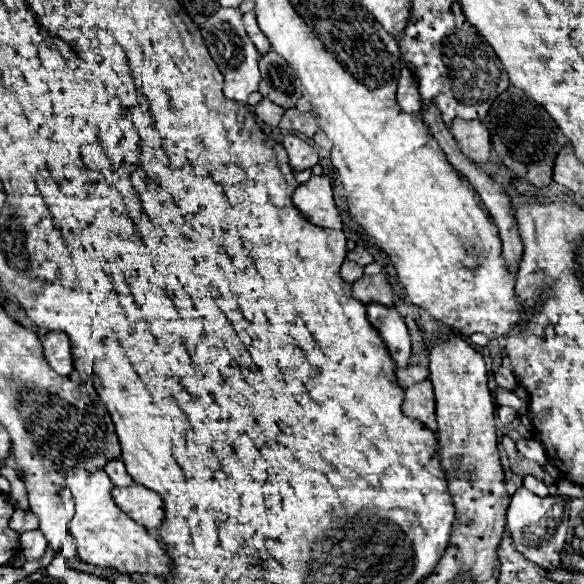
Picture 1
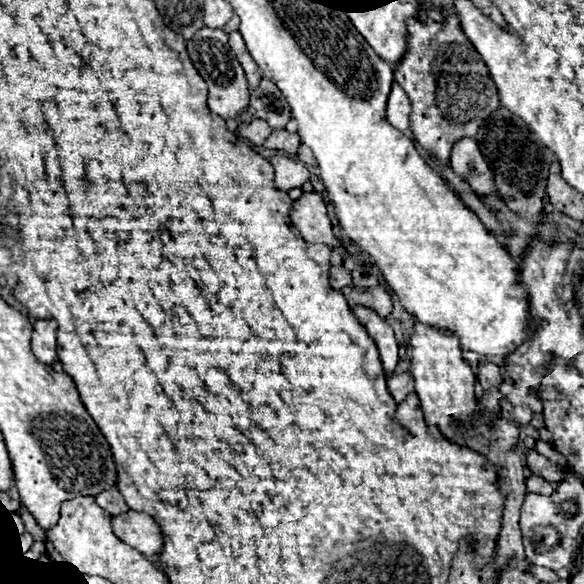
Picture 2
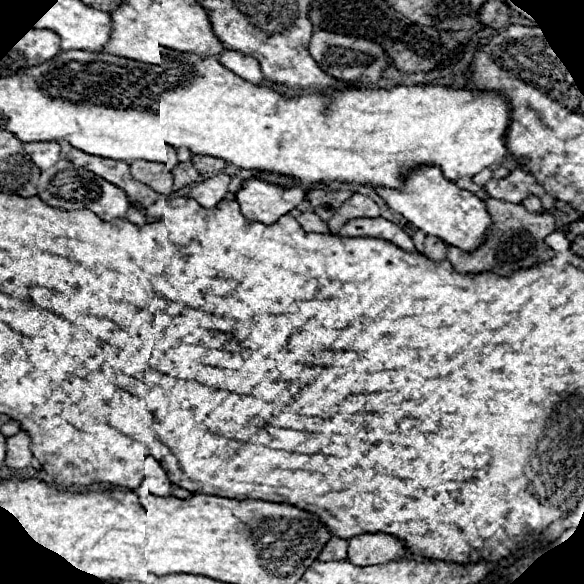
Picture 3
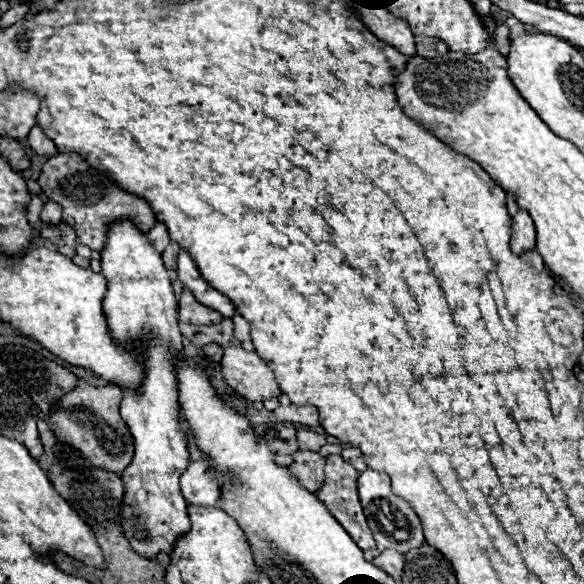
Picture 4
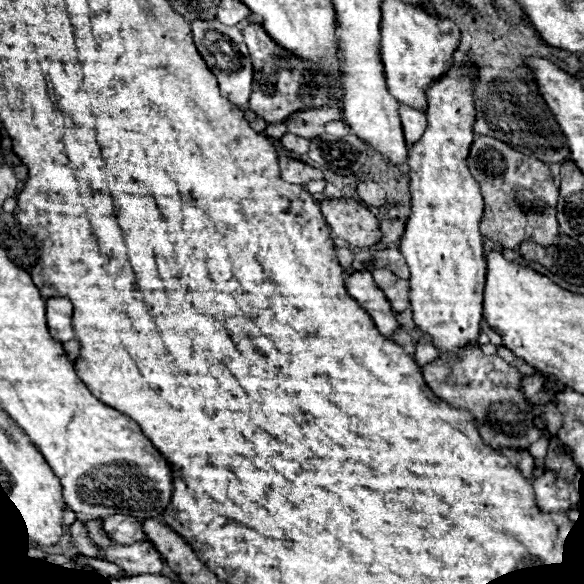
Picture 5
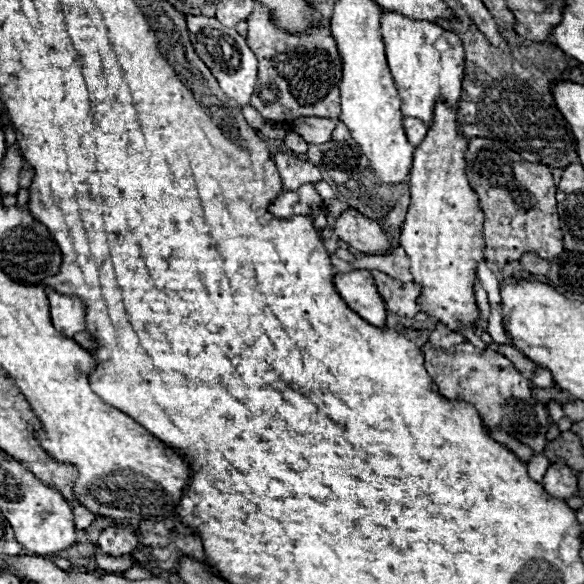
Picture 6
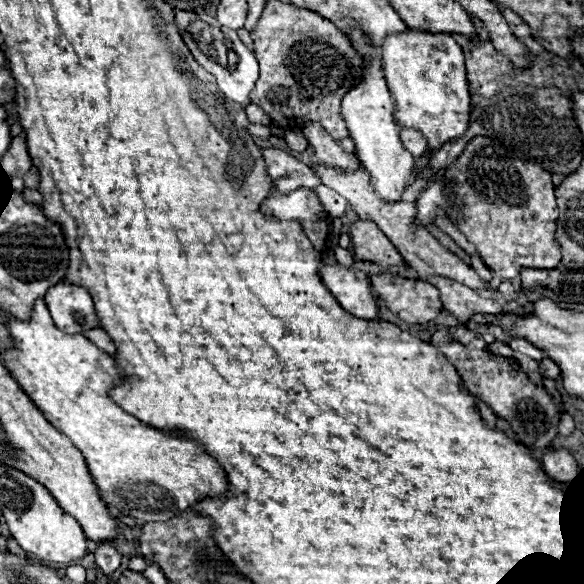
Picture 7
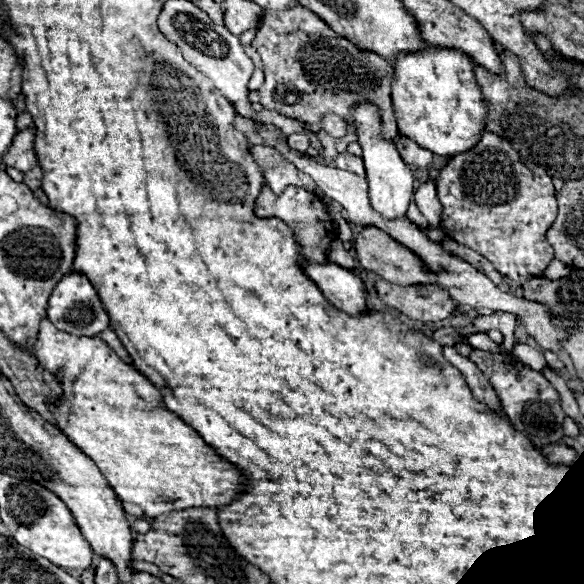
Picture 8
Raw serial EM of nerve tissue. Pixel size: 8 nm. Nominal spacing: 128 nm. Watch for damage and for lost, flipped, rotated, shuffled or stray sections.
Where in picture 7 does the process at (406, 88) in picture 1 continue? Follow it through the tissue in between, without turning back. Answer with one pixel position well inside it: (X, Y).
(414, 141)

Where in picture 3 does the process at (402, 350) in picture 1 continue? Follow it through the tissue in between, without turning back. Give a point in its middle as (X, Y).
(378, 227)

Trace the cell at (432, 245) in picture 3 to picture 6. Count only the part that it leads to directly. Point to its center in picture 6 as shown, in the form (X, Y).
(443, 338)

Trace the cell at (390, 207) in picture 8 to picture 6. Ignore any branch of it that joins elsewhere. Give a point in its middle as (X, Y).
(371, 106)

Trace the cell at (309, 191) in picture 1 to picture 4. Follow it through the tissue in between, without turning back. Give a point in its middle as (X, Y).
(245, 371)

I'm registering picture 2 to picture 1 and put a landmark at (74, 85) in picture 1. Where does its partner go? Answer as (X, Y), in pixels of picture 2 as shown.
(64, 81)

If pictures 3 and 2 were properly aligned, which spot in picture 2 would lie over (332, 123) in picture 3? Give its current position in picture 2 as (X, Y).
(423, 216)

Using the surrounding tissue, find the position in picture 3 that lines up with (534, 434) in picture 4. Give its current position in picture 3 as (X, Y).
(14, 344)

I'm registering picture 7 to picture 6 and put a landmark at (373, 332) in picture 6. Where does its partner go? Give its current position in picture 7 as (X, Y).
(373, 332)

